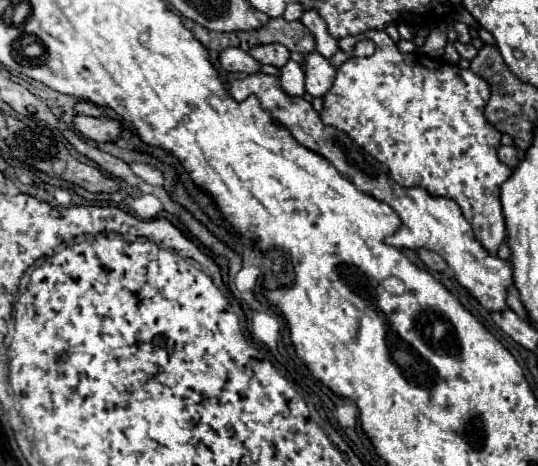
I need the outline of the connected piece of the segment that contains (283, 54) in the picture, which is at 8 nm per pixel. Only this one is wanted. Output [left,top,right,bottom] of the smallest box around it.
[249,44,291,68]

